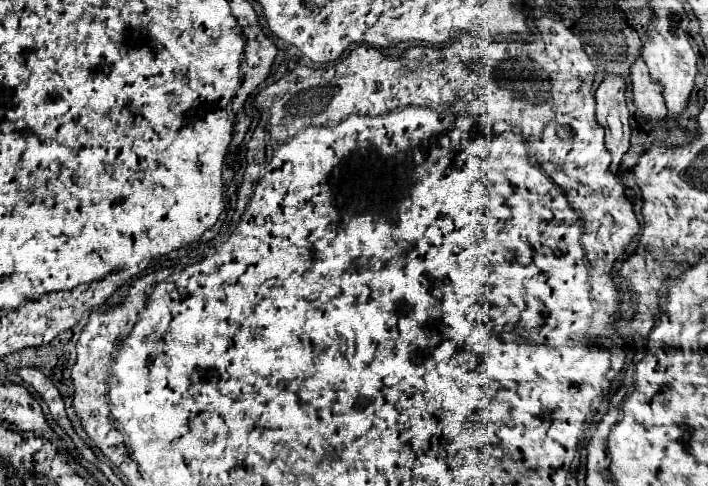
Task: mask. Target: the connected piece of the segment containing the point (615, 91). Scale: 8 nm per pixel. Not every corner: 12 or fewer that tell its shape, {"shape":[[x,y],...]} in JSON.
{"shape":[[608,74],[596,90],[612,172],[628,150],[626,82]]}

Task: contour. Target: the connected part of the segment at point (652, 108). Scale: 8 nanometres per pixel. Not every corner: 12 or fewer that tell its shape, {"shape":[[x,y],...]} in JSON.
{"shape":[[640,56],[630,66],[636,108],[650,120],[668,114],[662,86]]}

